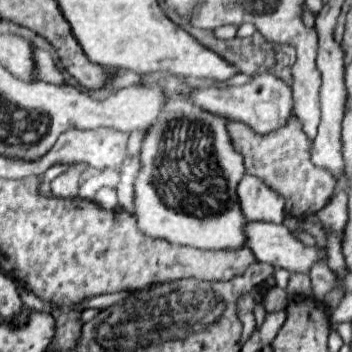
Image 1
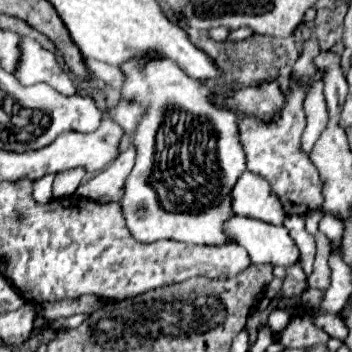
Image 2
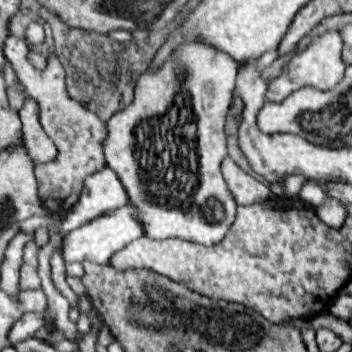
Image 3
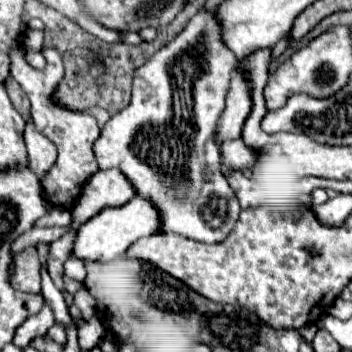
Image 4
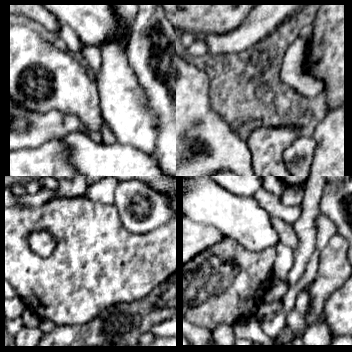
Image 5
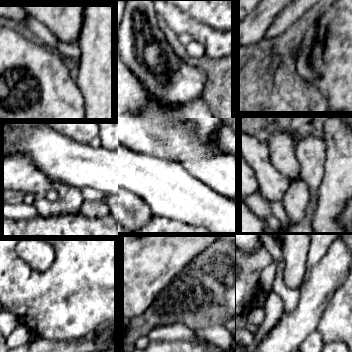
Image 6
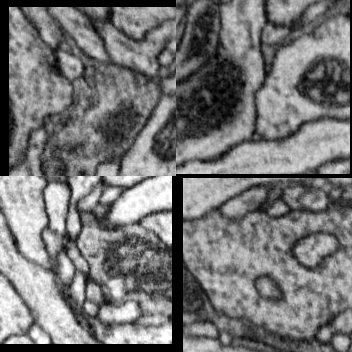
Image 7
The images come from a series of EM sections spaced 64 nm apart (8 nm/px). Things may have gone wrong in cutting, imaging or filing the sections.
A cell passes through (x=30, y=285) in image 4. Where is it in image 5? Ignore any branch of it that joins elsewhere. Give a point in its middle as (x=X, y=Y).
(x=333, y=270)

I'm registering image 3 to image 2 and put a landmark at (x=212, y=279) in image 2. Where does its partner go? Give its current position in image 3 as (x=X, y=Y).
(x=139, y=279)

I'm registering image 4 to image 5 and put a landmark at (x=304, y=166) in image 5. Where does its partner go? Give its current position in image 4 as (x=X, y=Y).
(x=38, y=161)

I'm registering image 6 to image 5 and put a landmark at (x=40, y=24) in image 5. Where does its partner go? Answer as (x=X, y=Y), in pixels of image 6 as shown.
(x=23, y=26)

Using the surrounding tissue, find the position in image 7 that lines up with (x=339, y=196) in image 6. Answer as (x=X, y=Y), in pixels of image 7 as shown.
(x=14, y=191)

